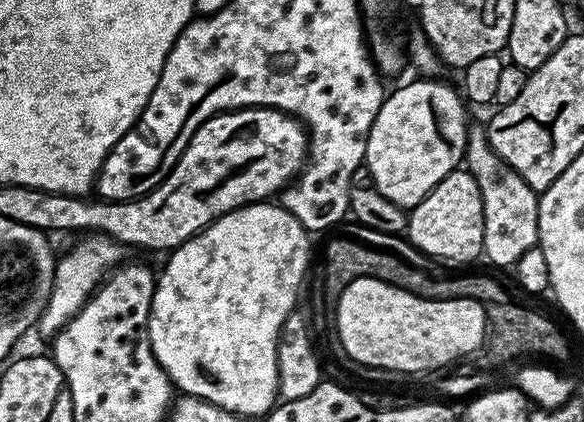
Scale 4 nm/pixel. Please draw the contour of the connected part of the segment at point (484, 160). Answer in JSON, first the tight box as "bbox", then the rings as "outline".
{"bbox":[463,126,539,268],"outline":[[[483,126],[469,128],[463,162],[467,172],[478,183],[482,195],[483,254],[490,262],[509,268],[526,251],[537,246],[539,194],[493,151]]]}

